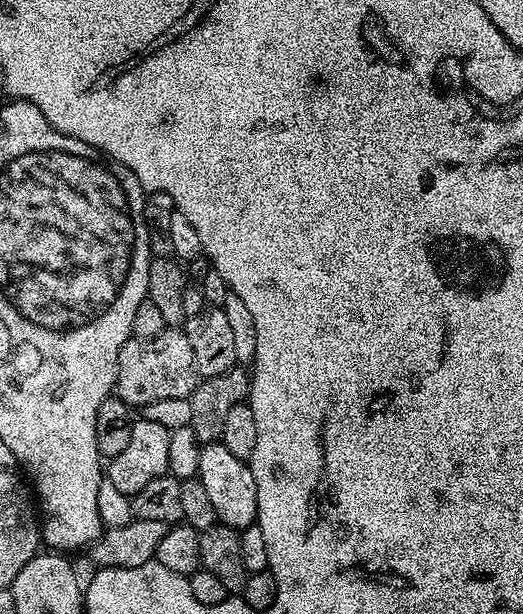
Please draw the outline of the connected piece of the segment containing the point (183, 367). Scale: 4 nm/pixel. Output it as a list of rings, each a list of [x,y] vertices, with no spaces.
[[[177,326],[166,327],[165,331],[155,334],[155,338],[134,340],[130,338],[119,350],[117,363],[117,383],[115,395],[125,404],[140,406],[147,402],[160,402],[162,398],[183,398],[188,400],[197,388],[199,373],[197,371],[197,350],[192,339],[189,340]]]

